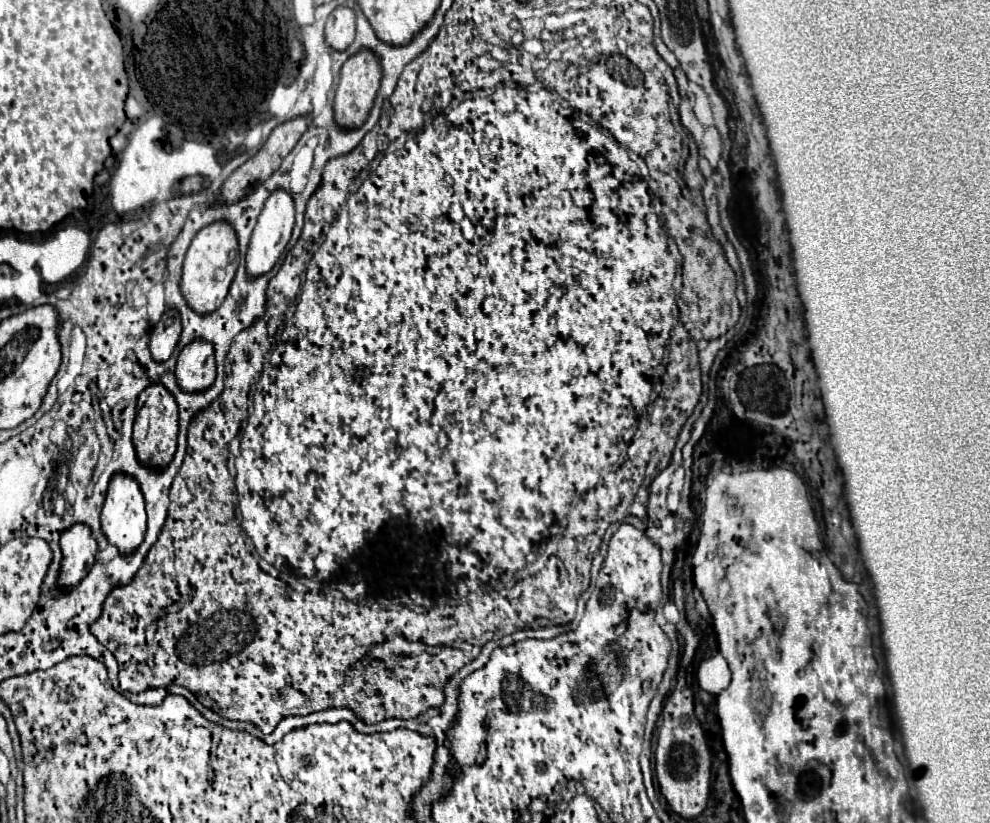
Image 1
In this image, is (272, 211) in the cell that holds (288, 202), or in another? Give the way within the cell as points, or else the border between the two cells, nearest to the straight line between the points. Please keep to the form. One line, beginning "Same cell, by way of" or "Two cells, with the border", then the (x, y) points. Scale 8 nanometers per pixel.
Same cell, by way of (280, 210)

